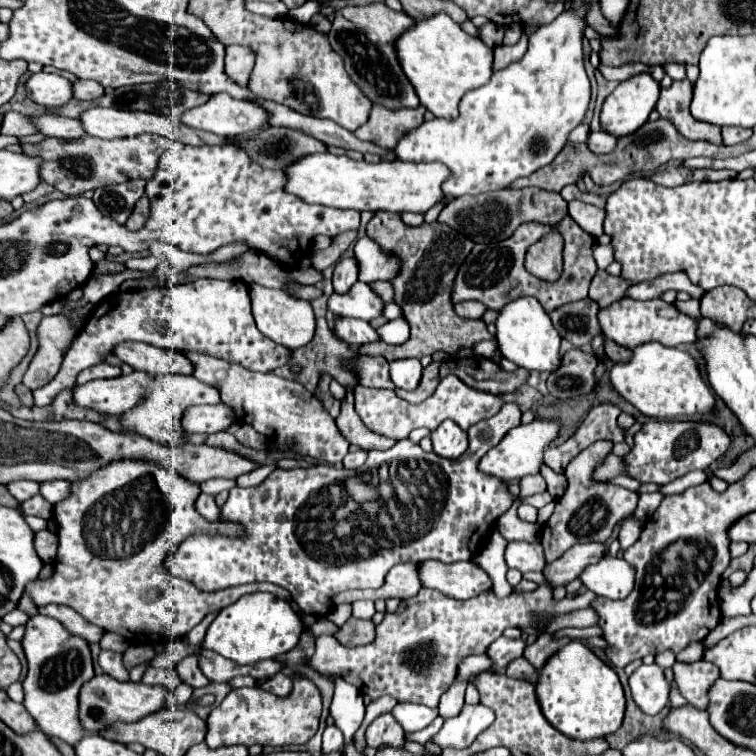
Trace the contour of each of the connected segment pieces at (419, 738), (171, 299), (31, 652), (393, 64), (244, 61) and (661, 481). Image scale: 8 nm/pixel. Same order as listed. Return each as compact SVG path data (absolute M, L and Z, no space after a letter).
M440 716L430 724L430 726L426 726L424 730L420 730L420 732L406 732L406 742L420 742L420 744L426 744L434 734L436 734L436 730L440 728Z
M200 278L194 284L166 288L166 296L160 288L132 292L118 290L94 306L84 328L66 352L56 378L34 392L34 406L48 406L60 390L76 384L80 370L102 362L102 358L112 354L112 348L124 340L140 340L178 352L196 350L226 362L236 362L254 372L272 372L292 358L292 350L264 338L256 328L250 310L248 284L242 280Z
M32 616L26 624L22 648L28 660L28 674L22 682L24 708L46 736L56 736L74 746L84 734L78 720L78 692L82 684L94 676L90 644L70 634L54 618Z
M372 2L366 6L346 6L336 10L332 30L328 34L330 46L336 54L342 56L346 64L346 72L350 78L358 84L358 88L374 102L382 104L386 108L416 108L420 104L412 84L404 76L394 42L396 38L406 32L414 24L414 18L410 18L404 12L390 10L384 2Z
M226 46L226 72L230 78L236 78L240 86L248 84L248 78L252 74L254 66L254 54L248 50L248 46Z
M650 420L646 424L642 424L642 428L636 432L634 436L634 446L630 448L630 452L624 456L624 474L646 484L658 484L664 486L680 476L684 476L690 470L706 470L712 462L716 462L730 446L730 438L726 436L726 432L714 424L706 424L706 422L670 422L670 420Z

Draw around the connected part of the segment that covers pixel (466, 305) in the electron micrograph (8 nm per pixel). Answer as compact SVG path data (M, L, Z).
M458 302L454 308L462 318L482 318L482 314L488 310L482 302Z

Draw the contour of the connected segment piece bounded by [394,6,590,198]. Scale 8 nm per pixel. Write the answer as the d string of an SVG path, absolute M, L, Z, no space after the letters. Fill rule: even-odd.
M586 6L578 10L566 8L554 22L542 26L530 36L530 46L518 62L494 72L488 84L470 90L462 98L460 116L456 120L434 118L422 122L416 130L408 130L394 150L396 158L402 162L444 162L452 176L444 182L442 190L452 198L508 188L512 180L530 176L538 168L550 164L564 148L568 134L582 122L590 102L590 80L582 64L582 32L586 28L586 22L582 20L584 14Z

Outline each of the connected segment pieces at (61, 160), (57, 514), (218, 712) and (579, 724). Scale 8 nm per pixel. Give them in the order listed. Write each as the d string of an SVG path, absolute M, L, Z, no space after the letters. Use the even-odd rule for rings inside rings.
M140 134L132 138L114 138L114 140L100 140L94 136L84 136L78 140L60 140L60 138L44 138L40 144L22 144L24 154L42 158L40 178L60 190L66 196L82 196L88 190L96 190L100 186L120 184L128 180L152 180L156 172L160 154L168 150L172 142L164 136L154 134Z
M140 460L110 462L108 466L104 466L104 470L96 470L92 478L84 478L84 482L70 484L68 498L64 498L54 506L54 518L56 522L60 522L60 536L58 536L60 546L54 562L54 572L46 580L36 578L28 582L24 594L32 598L34 606L46 606L46 604L70 606L88 622L104 628L106 632L120 634L130 644L182 638L196 624L200 624L206 614L220 612L222 608L236 602L240 596L254 593L256 590L290 600L286 590L271 583L255 582L212 594L200 592L196 586L192 586L186 580L174 578L164 568L166 556L192 534L222 532L228 536L240 536L244 532L244 528L238 524L206 522L194 508L198 496L200 496L200 484L188 482L184 476L178 476L174 470L168 470L164 466L154 466L154 462L140 462ZM152 632L157 633L157 637L153 640L150 638Z
M294 678L294 690L288 698L280 698L260 686L232 690L220 706L216 706L206 718L206 744L210 748L222 746L284 746L308 742L320 724L322 698L318 688L306 678Z
M578 640L568 642L538 670L536 694L546 720L568 738L606 738L622 726L626 698L616 672Z

